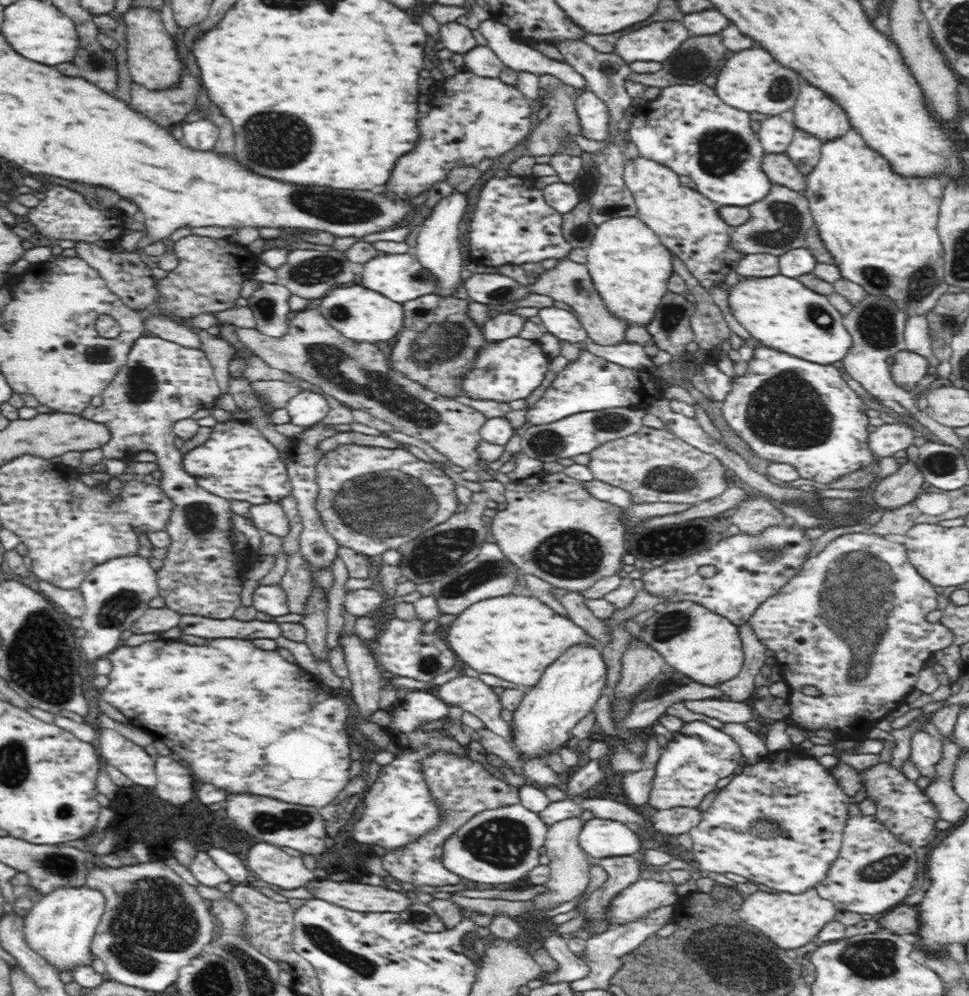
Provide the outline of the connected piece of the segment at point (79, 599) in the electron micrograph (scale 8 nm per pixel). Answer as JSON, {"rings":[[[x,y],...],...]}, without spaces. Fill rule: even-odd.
{"rings":[[[37,580],[38,592],[42,594],[60,610],[62,614],[78,618],[85,611],[85,600],[78,588],[58,588],[44,580]]]}

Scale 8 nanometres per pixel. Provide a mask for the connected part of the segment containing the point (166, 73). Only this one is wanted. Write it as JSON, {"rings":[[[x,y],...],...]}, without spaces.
{"rings":[[[131,7],[123,16],[126,28],[127,68],[134,83],[142,84],[148,90],[160,90],[176,86],[182,68],[177,56],[173,37],[166,31],[160,17],[160,10],[151,7]]]}

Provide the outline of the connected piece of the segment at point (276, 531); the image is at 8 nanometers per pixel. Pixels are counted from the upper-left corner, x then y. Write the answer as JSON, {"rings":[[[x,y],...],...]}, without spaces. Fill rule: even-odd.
{"rings":[[[281,503],[252,505],[251,520],[259,530],[284,538],[290,528],[290,523]]]}

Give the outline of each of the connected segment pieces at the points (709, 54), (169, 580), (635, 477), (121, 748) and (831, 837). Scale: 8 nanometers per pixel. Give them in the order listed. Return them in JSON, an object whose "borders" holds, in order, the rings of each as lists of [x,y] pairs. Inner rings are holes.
{"borders":[[[[718,34],[714,36],[696,36],[686,40],[678,50],[664,60],[663,67],[658,72],[650,74],[636,74],[632,72],[626,79],[633,81],[640,81],[644,86],[656,86],[656,88],[664,88],[667,86],[683,85],[683,84],[698,84],[704,82],[704,78],[710,72],[719,72],[725,60],[733,53],[729,51],[724,43],[720,40]]],[[[142,336],[136,340],[127,355],[126,370],[120,370],[118,376],[108,383],[102,391],[102,404],[90,405],[76,416],[105,424],[110,431],[110,440],[102,446],[103,456],[107,459],[126,460],[141,450],[149,450],[156,455],[156,464],[161,472],[158,484],[165,495],[173,500],[173,510],[165,531],[170,535],[170,544],[165,548],[165,556],[160,568],[156,568],[159,595],[164,598],[165,606],[181,615],[205,616],[224,620],[232,618],[241,607],[240,592],[244,583],[244,574],[258,562],[262,556],[258,552],[237,552],[231,540],[233,518],[236,514],[231,509],[229,500],[216,496],[202,489],[183,469],[182,450],[174,445],[176,433],[172,432],[172,424],[177,420],[190,418],[197,410],[214,409],[215,401],[221,390],[215,372],[206,354],[201,349],[185,348],[158,336]]],[[[642,425],[634,434],[604,442],[589,452],[588,456],[590,460],[586,466],[592,471],[595,480],[628,491],[632,505],[655,502],[702,504],[702,501],[721,495],[732,485],[728,479],[732,472],[729,472],[729,468],[720,463],[718,458],[694,448],[664,428]]],[[[101,726],[99,728],[98,748],[102,760],[117,768],[125,776],[125,781],[131,784],[138,784],[140,787],[153,788],[157,783],[155,769],[155,758],[150,756],[144,747],[132,742],[129,738],[122,736],[117,730]]],[[[794,758],[784,762],[748,764],[738,776],[731,776],[716,791],[711,807],[703,812],[700,824],[690,830],[692,852],[700,870],[732,872],[748,881],[791,895],[815,888],[826,878],[838,858],[847,821],[850,796],[842,791],[836,777],[816,759]]]]}

